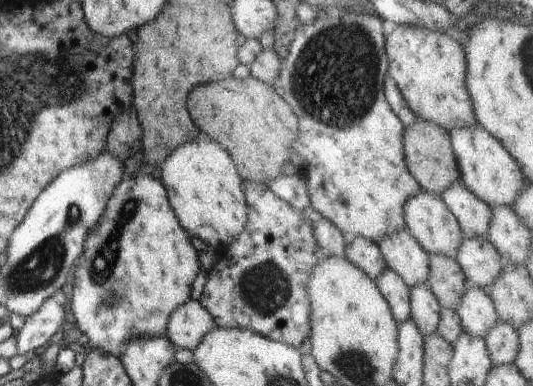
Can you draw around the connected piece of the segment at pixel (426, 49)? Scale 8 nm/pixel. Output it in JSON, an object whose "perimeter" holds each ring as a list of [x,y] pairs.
{"perimeter":[[[396,24],[395,29],[384,36],[384,44],[389,76],[418,119],[439,125],[445,131],[478,124],[473,101],[467,91],[467,59],[457,37],[451,38],[447,33],[419,25]]]}

